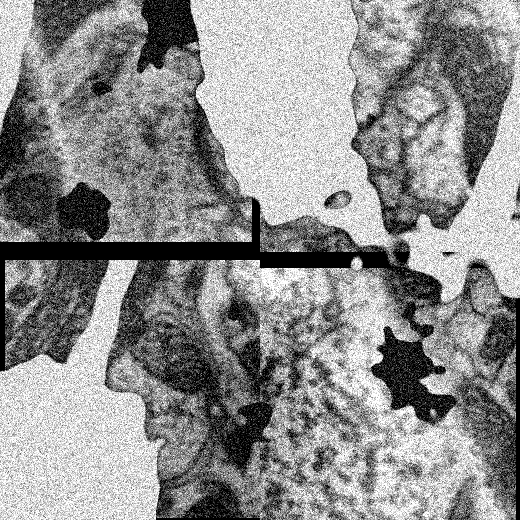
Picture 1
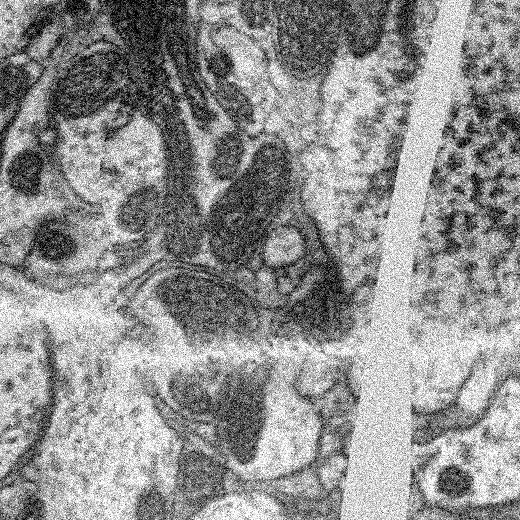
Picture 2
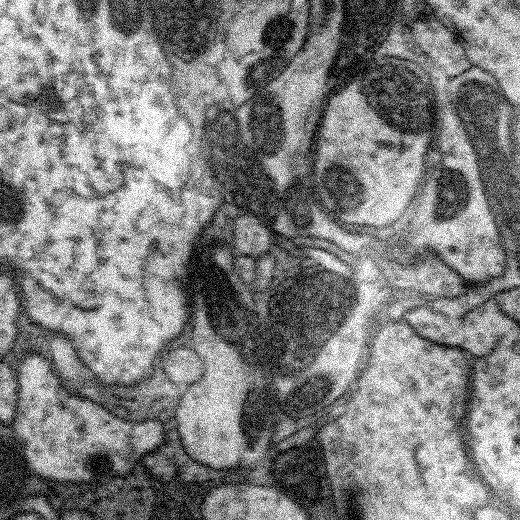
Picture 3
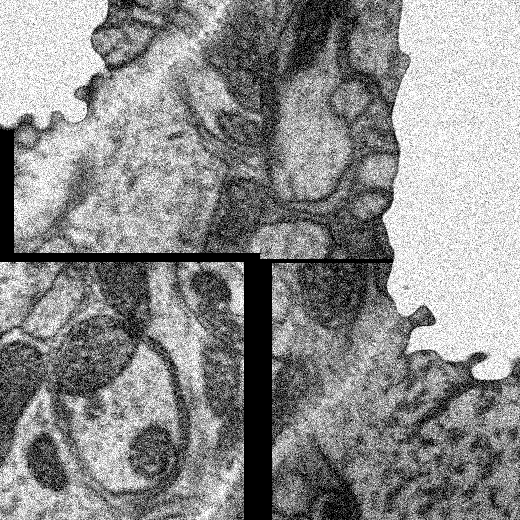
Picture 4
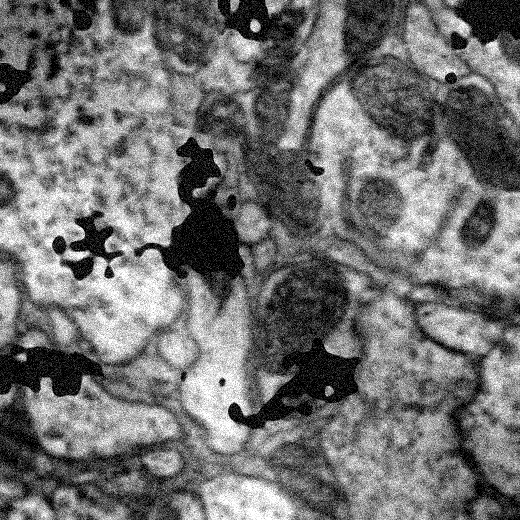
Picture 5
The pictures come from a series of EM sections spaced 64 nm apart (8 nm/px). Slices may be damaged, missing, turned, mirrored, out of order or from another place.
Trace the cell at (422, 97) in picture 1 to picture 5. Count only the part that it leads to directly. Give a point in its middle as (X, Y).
(180, 351)

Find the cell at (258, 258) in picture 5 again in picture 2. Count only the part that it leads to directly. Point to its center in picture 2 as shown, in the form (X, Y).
(266, 296)

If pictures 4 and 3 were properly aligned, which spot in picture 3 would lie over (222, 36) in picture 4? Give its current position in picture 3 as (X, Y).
(319, 305)

